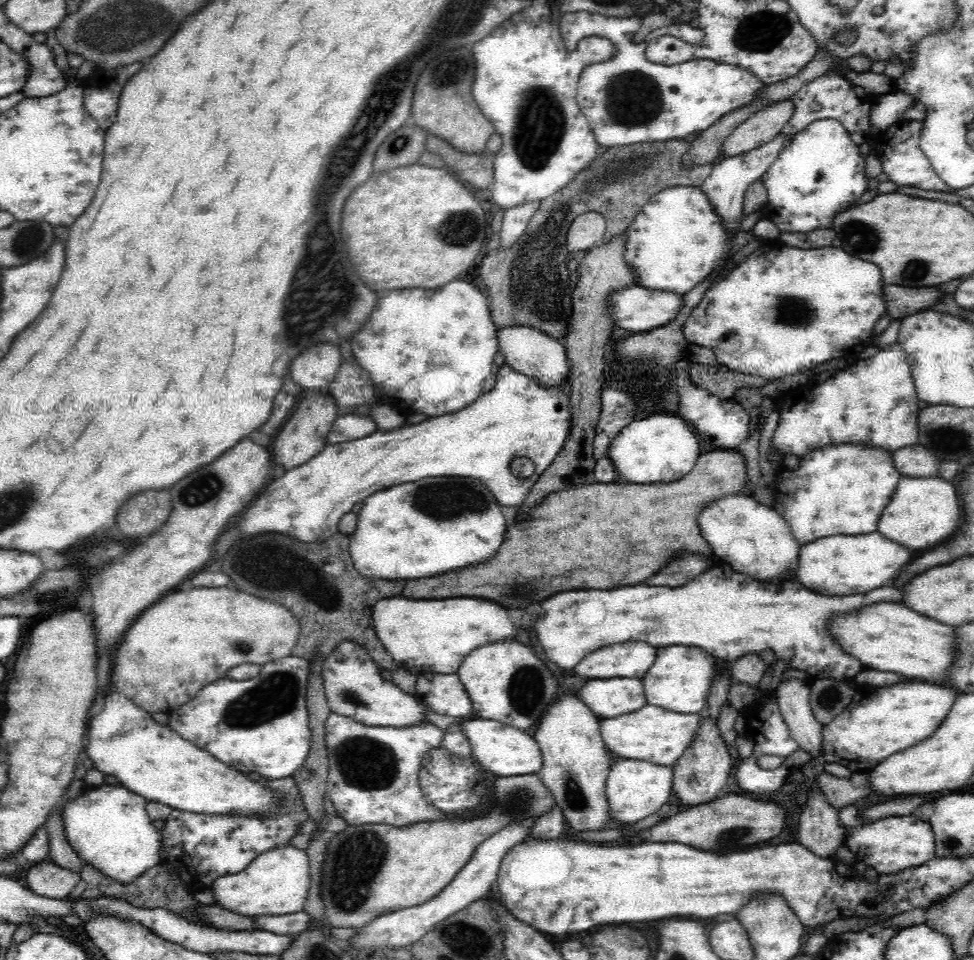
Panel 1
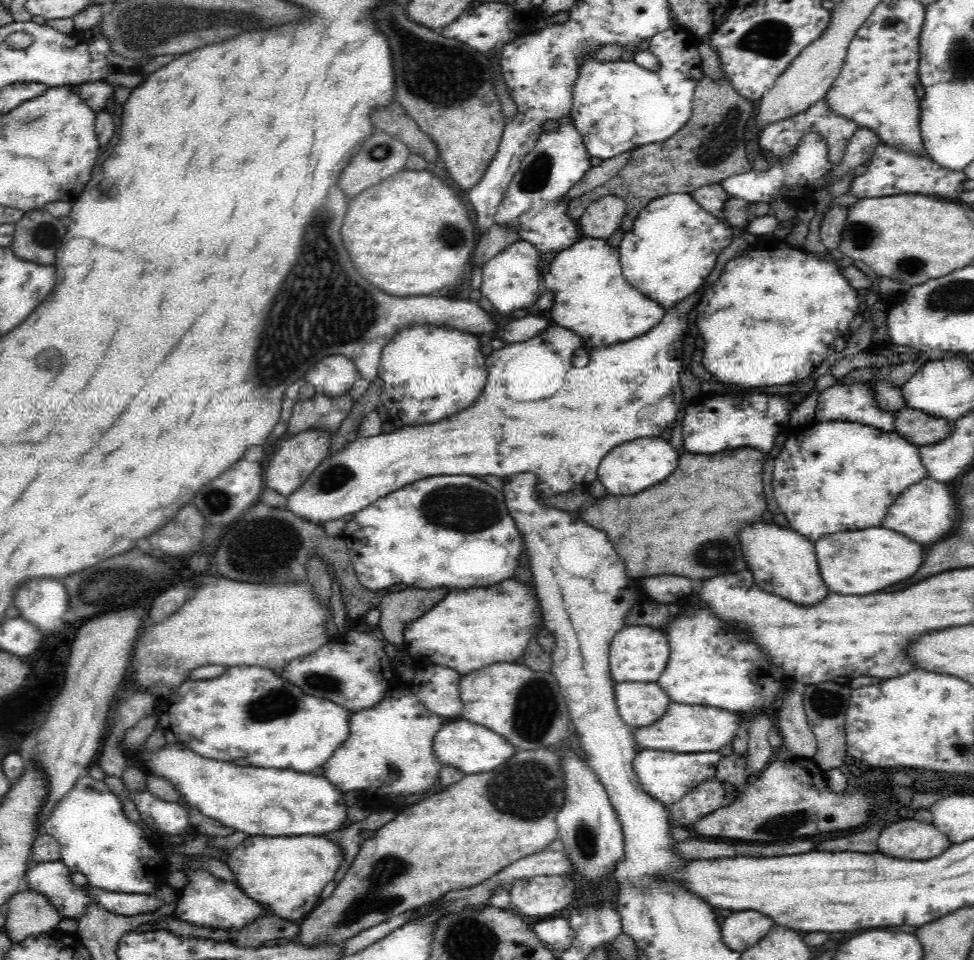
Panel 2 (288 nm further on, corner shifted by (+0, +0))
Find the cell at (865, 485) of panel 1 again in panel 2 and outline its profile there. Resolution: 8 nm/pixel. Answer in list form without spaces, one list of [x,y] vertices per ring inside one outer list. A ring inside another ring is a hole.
[[[820,422],[800,430],[788,430],[780,456],[774,460],[774,496],[790,528],[806,536],[812,544],[826,534],[880,526],[896,496],[928,476],[918,454],[918,448],[906,442],[904,436],[898,436],[898,432],[890,434],[860,422]]]

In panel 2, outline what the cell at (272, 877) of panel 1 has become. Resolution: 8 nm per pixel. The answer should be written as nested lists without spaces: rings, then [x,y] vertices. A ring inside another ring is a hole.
[[[248,836],[238,848],[232,850],[226,864],[230,866],[230,870],[236,878],[236,886],[242,890],[242,894],[246,894],[254,902],[270,906],[274,916],[286,918],[288,922],[296,922],[296,920],[304,920],[320,904],[320,900],[322,900],[320,894],[324,892],[326,884],[330,884],[334,880],[336,870],[340,868],[342,860],[344,860],[342,848],[322,836],[304,836],[304,838],[300,838],[300,836],[294,836],[294,838]]]

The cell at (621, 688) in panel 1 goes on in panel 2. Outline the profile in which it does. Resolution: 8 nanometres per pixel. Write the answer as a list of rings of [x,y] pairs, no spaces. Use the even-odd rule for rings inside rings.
[[[658,682],[614,684],[614,702],[624,724],[632,728],[650,726],[668,710],[668,704],[672,704]]]

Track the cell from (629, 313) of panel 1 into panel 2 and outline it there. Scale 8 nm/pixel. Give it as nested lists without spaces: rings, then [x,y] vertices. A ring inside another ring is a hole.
[[[582,236],[580,242],[556,254],[542,286],[544,292],[552,292],[554,296],[554,306],[546,316],[552,318],[552,322],[556,322],[560,328],[582,336],[586,344],[584,348],[574,352],[572,364],[576,368],[584,368],[590,362],[588,348],[612,346],[644,336],[666,316],[666,308],[662,304],[642,296],[638,290],[634,290],[632,284],[626,282],[618,248],[608,246],[608,240],[602,238]]]

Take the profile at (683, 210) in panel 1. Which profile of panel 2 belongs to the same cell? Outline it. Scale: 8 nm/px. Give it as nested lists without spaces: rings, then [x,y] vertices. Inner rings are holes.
[[[666,194],[654,198],[648,206],[644,206],[644,210],[634,220],[632,230],[624,234],[624,240],[618,246],[618,254],[622,272],[634,286],[634,290],[642,290],[642,296],[646,294],[646,298],[654,298],[654,302],[670,310],[672,306],[682,302],[686,294],[694,294],[694,290],[702,286],[724,248],[732,248],[732,230],[726,228],[726,224],[722,224],[710,212],[706,212],[692,198],[692,194]]]

